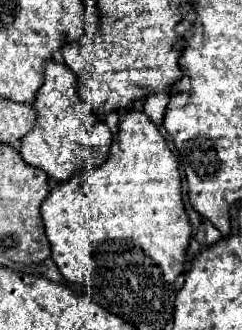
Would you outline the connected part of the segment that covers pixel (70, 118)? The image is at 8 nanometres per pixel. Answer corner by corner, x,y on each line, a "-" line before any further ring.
49,61
45,65
45,83
37,91
35,99
35,111
37,111
37,123
29,135
21,139
21,157
27,165
33,165
37,169
43,169
51,181
61,183
69,181
73,175
99,167
107,159
95,157
95,151
91,147
91,129
97,121
91,107
79,99
77,95
77,77
69,67

